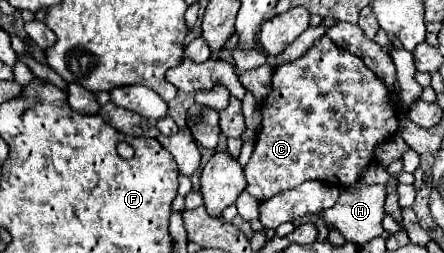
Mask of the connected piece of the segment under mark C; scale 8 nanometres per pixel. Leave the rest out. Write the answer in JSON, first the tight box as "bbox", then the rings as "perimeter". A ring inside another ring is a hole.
{"bbox":[245,34,397,202],"perimeter":[[[325,34],[297,60],[277,66],[271,78],[273,90],[261,104],[263,124],[255,142],[253,156],[245,166],[247,192],[259,202],[277,192],[295,188],[305,180],[319,180],[339,188],[355,184],[361,170],[373,162],[373,148],[397,132],[397,112],[389,102],[385,84],[355,54],[339,48]]]}

